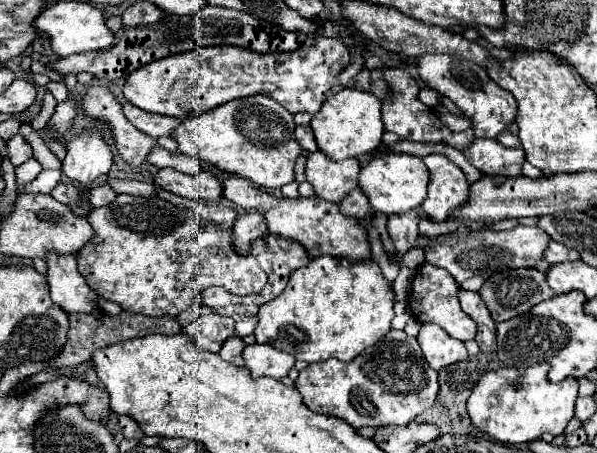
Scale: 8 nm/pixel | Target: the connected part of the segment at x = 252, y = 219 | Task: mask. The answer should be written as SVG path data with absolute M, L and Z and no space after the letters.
M243 214L237 218L237 222L233 224L233 244L235 244L235 252L237 254L247 254L249 242L253 238L261 238L269 234L267 226L265 226L265 218L261 218L261 214Z

